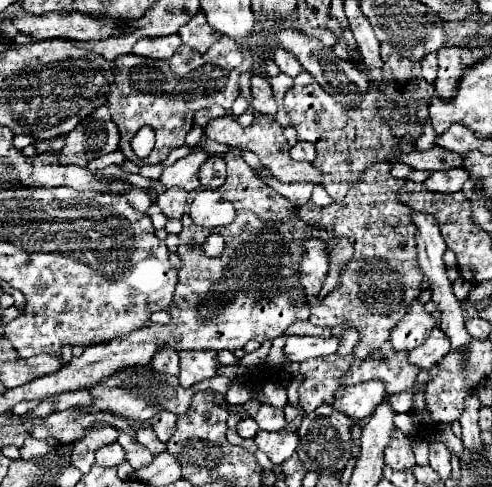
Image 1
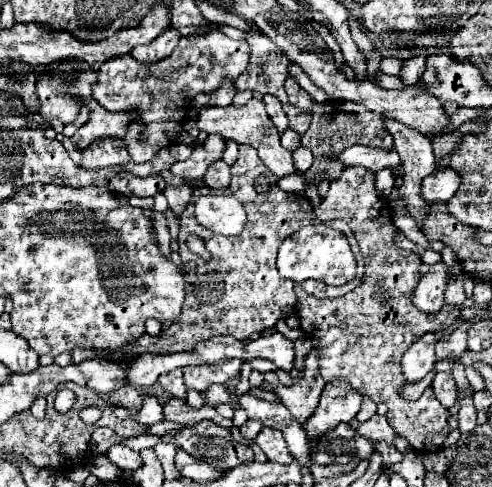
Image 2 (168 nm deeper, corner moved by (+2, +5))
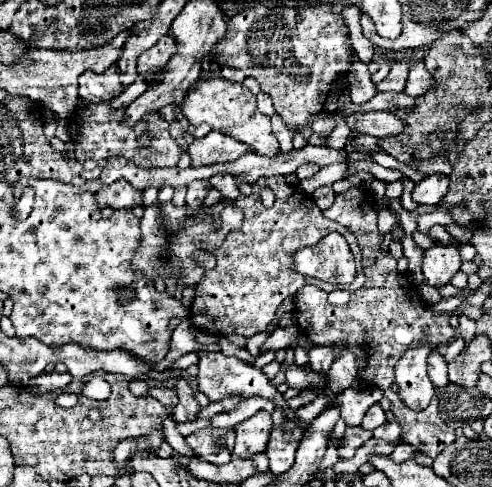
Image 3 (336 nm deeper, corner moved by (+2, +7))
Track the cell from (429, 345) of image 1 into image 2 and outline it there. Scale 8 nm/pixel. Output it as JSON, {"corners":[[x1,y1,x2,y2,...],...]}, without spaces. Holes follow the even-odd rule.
{"corners":[[423,335,401,357,401,371,407,383,419,383,435,365,437,335]]}

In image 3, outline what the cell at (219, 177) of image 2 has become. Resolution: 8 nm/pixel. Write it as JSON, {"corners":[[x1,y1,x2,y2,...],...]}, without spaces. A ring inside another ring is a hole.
{"corners":[[229,173,213,175,213,177,209,179,209,185,215,187,215,189,219,189,221,195,227,197,227,199,237,199,237,195,239,195,239,189,237,189,233,177,229,177]]}

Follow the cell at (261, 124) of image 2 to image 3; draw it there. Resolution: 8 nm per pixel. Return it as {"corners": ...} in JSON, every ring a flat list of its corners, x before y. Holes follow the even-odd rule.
{"corners":[[209,75,207,81,199,81,197,89,187,91,185,101,183,101,183,115,195,127,201,123,209,123,215,131,221,131,221,133,249,145,259,155,279,157,279,153,281,153,279,141,271,133,269,117,259,113,259,109,255,105,255,95,241,83,231,83,217,75]]}

